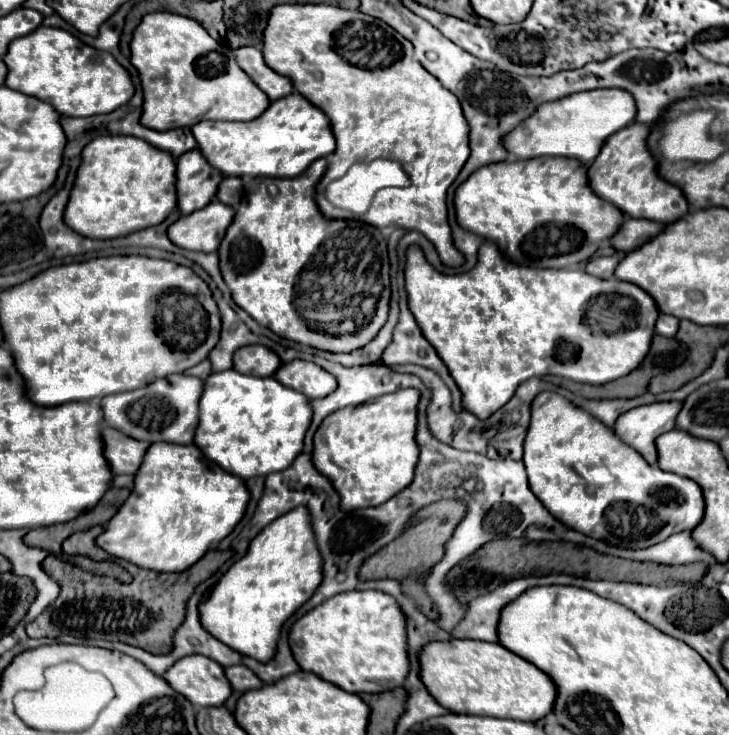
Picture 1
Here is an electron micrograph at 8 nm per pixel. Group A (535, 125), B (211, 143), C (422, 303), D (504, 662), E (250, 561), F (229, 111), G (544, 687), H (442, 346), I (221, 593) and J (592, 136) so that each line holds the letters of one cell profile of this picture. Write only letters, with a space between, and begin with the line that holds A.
A J
B
C H
D G
E I
F

